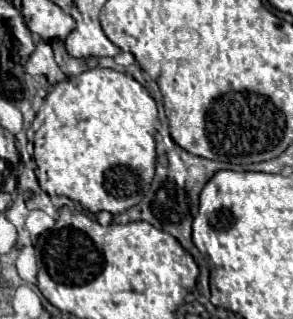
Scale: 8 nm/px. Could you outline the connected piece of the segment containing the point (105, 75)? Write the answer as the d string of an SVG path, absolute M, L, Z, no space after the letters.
M92 68L74 80L56 84L44 98L31 124L35 134L34 160L38 164L36 176L42 190L48 194L54 190L58 196L68 196L90 212L106 210L110 214L120 214L136 206L154 178L156 120L158 110L154 98L130 74L112 68Z

